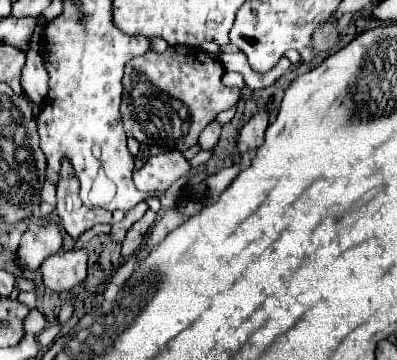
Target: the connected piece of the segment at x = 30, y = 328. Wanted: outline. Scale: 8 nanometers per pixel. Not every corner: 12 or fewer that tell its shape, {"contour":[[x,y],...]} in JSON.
{"contour":[[31,310],[23,320],[25,332],[37,336],[45,328],[39,310]]}

